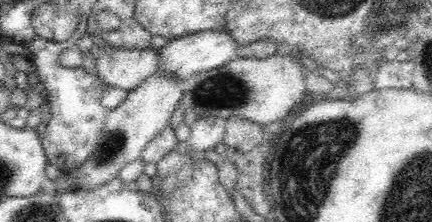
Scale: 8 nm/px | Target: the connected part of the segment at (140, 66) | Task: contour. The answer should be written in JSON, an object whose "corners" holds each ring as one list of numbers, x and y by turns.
{"corners":[[106,43,96,59,97,75,105,85,130,92,158,71,159,60,152,47,124,48]]}

